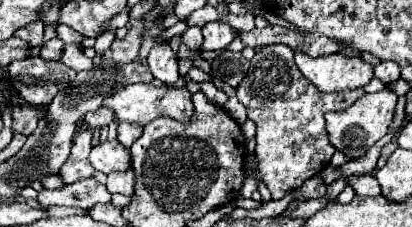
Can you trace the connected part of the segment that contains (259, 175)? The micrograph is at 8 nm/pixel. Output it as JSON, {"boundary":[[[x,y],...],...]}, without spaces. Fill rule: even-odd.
{"boundary":[[[288,45],[262,47],[252,57],[250,69],[236,89],[240,103],[248,109],[248,119],[252,119],[256,123],[256,149],[254,149],[254,157],[250,157],[250,153],[246,155],[242,197],[250,197],[256,191],[258,183],[264,183],[270,189],[272,199],[280,199],[280,197],[284,197],[284,193],[288,189],[300,187],[306,179],[322,173],[328,167],[330,157],[334,153],[334,147],[330,145],[328,133],[324,129],[324,115],[328,111],[348,109],[356,99],[360,99],[366,93],[364,89],[346,91],[344,97],[338,95],[338,93],[320,93],[310,81],[306,81],[304,75],[296,75],[296,65],[294,65],[292,57],[294,57],[294,51]],[[250,161],[254,161],[256,171],[250,171],[250,167],[248,167]]]}

